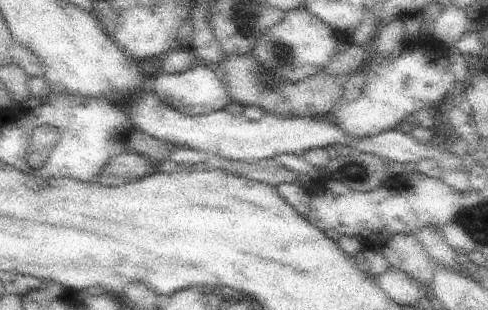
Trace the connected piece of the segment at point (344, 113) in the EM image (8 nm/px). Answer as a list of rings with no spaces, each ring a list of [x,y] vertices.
[[[424,38],[404,43],[400,55],[377,55],[369,63],[365,91],[359,99],[339,99],[325,117],[327,121],[337,123],[353,139],[371,137],[398,128],[401,121],[411,120],[421,109],[440,108],[445,99],[459,93],[460,86],[452,69],[448,47],[439,41]]]

